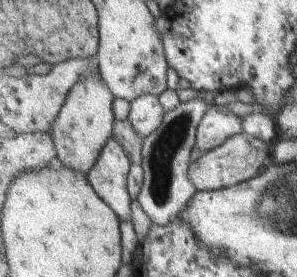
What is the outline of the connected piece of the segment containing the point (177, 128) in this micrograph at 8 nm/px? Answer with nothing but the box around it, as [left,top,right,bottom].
[136,100,210,226]

